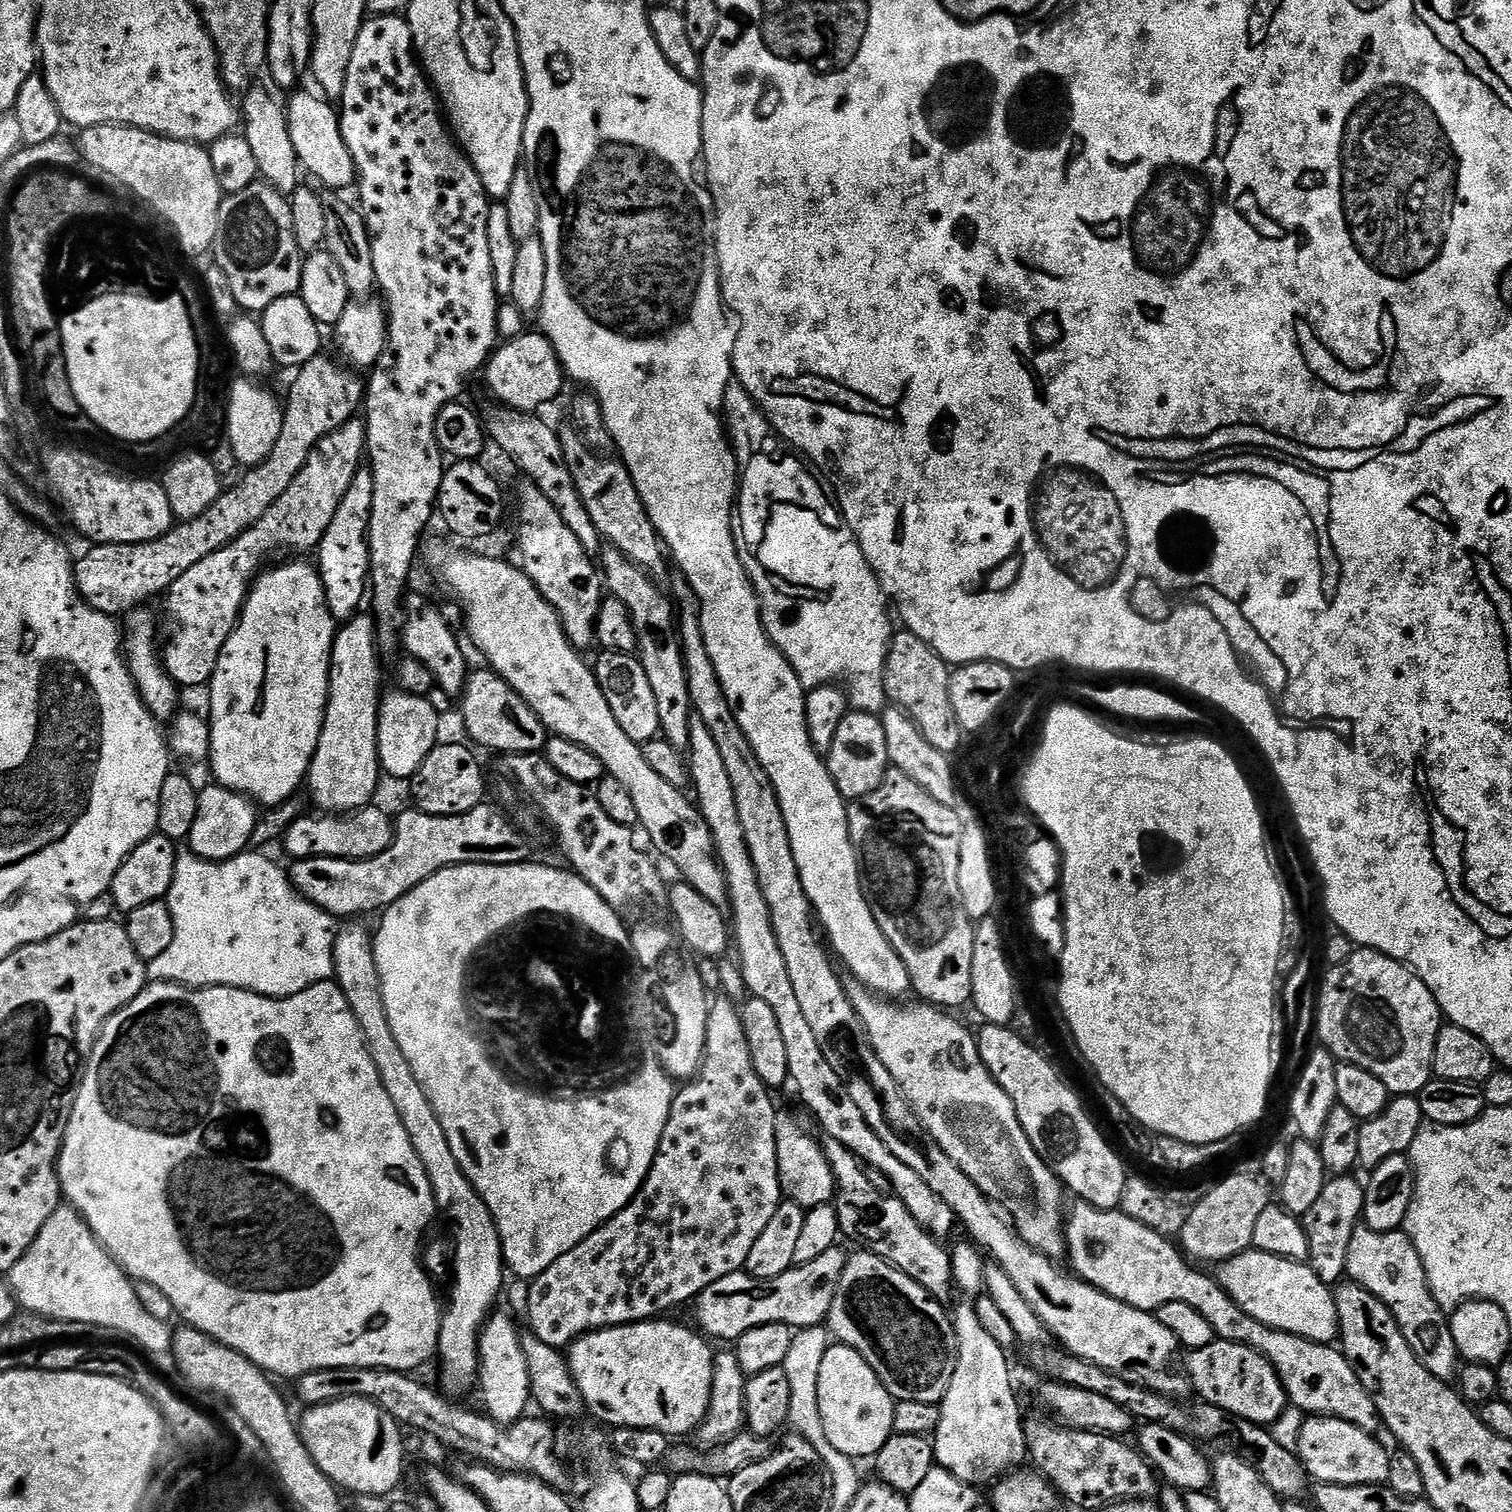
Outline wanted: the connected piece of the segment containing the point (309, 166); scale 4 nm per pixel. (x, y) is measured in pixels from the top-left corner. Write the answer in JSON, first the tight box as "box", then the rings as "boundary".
{"box":[287,90,357,190],"boundary":[[[296,90],[291,93],[292,101],[287,101],[288,129],[290,142],[294,142],[297,161],[316,180],[321,180],[328,190],[343,190],[357,183],[356,163],[342,138],[340,117],[337,109],[327,99],[319,95]]]}

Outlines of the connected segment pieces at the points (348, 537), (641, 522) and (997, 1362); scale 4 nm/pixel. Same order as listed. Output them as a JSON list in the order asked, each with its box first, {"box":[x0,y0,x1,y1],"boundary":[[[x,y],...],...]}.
[{"box":[314,466,374,622],"boundary":[[[361,466],[350,482],[350,490],[342,498],[322,542],[314,549],[314,567],[322,578],[326,606],[332,619],[347,622],[361,615],[370,592],[370,554],[368,553],[368,527],[370,510],[374,506],[374,474],[371,467]]]},{"box":[558,426,666,578],"boundary":[[[565,426],[564,429],[561,427],[558,435],[562,454],[566,454],[566,466],[570,466],[570,478],[574,478],[574,486],[577,487],[585,509],[589,511],[593,526],[611,547],[622,550],[622,554],[626,554],[630,562],[643,568],[649,576],[660,578],[664,572],[666,549],[646,514],[646,506],[624,461],[596,452],[571,426]]]},{"box":[932,1279,1029,1488],"boundary":[[[983,1279],[959,1285],[962,1298],[952,1312],[956,1334],[954,1377],[941,1400],[939,1422],[932,1436],[935,1463],[975,1488],[995,1483],[1009,1470],[1021,1467],[1029,1455],[1024,1416],[1014,1396],[1007,1351],[998,1346],[978,1320],[976,1304],[985,1290]]]}]

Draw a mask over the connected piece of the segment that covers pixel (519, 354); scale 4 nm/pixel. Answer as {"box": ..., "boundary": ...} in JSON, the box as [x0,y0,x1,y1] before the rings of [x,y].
{"box":[483,330,566,413],"boundary":[[[531,330],[505,339],[488,357],[483,376],[496,402],[515,408],[517,412],[535,413],[540,410],[536,408],[550,403],[566,385],[564,367],[560,365],[554,346],[539,331]]]}

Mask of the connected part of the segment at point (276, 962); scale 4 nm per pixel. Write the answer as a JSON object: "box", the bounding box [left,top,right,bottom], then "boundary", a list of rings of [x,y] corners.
{"box":[147,850,338,998],"boundary":[[[180,850],[176,853],[174,866],[174,882],[170,886],[166,903],[174,918],[174,942],[170,947],[158,954],[158,958],[147,961],[148,974],[153,981],[165,984],[182,984],[185,988],[241,988],[247,992],[255,992],[258,996],[275,996],[283,998],[293,996],[306,990],[311,984],[323,980],[332,980],[334,976],[334,942],[338,931],[337,921],[329,912],[322,910],[317,904],[311,904],[307,898],[296,891],[289,873],[284,872],[272,860],[267,860],[256,850],[245,850],[240,855],[229,860],[202,860],[190,850]]]}

